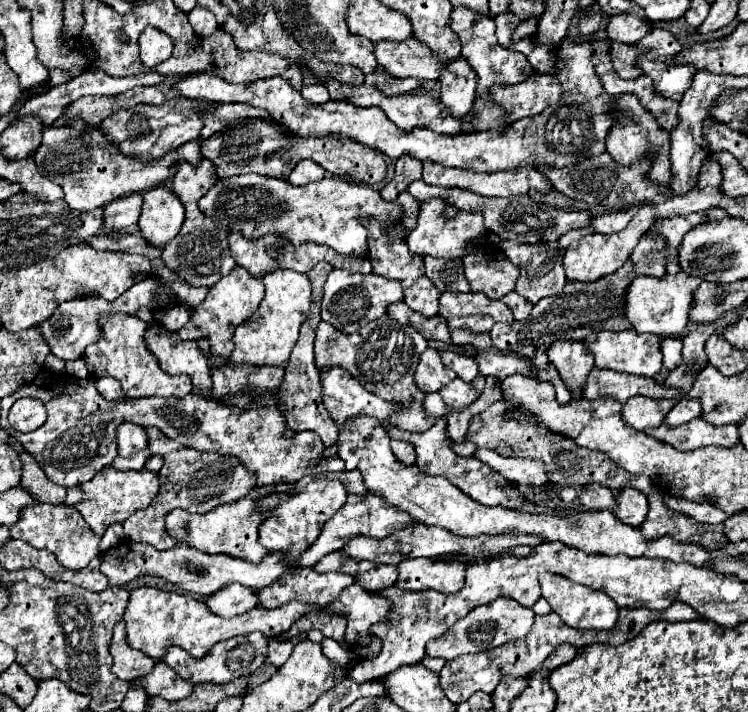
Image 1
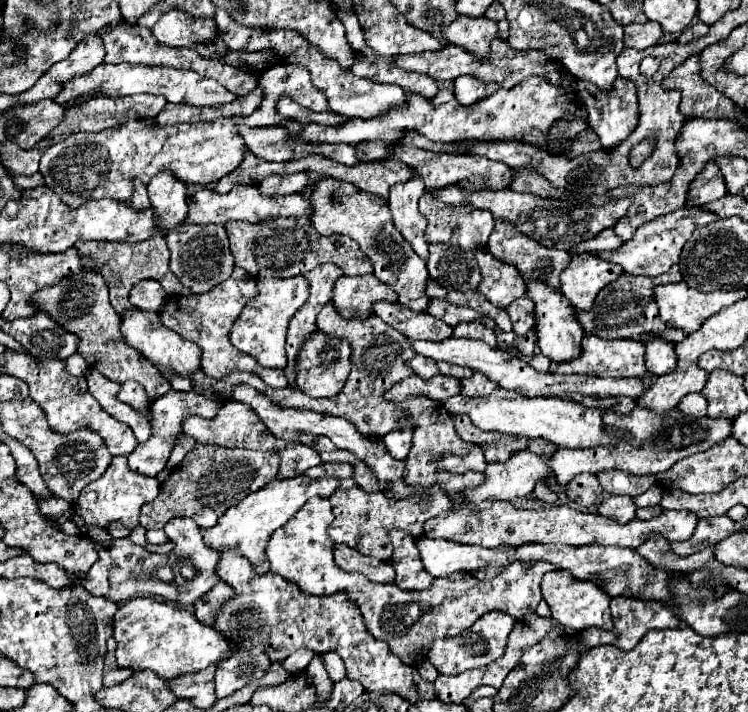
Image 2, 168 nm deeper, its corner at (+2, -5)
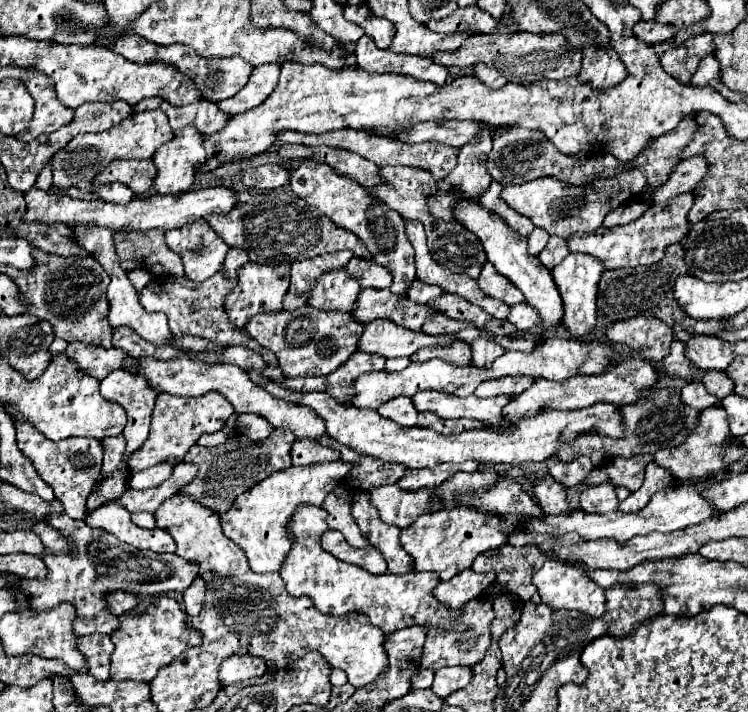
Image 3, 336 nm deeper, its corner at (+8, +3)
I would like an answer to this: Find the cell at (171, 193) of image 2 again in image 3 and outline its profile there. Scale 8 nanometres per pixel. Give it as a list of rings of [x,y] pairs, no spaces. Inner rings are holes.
[[[180,128],[174,132],[174,138],[160,146],[154,156],[154,166],[156,166],[156,176],[154,176],[154,190],[162,196],[180,196],[184,190],[190,190],[194,182],[194,166],[202,164],[206,160],[206,152],[202,146],[202,134],[196,132],[196,128]]]

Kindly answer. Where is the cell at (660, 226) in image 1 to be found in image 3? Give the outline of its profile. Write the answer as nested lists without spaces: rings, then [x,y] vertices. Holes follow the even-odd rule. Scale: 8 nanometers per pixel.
[[[684,194],[678,198],[672,198],[664,204],[652,204],[652,208],[648,208],[640,218],[636,218],[634,222],[626,224],[626,226],[616,226],[616,228],[604,228],[600,226],[596,232],[592,234],[576,234],[572,238],[568,238],[568,248],[570,252],[582,252],[582,254],[590,254],[598,260],[604,262],[606,270],[616,270],[616,268],[626,268],[626,266],[652,266],[658,264],[664,258],[664,252],[670,244],[678,244],[688,228],[688,212],[692,208],[694,196],[692,194]]]

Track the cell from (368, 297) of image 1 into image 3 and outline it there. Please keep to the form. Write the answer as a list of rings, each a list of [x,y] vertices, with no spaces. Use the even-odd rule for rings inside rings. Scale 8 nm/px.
[[[352,258],[348,262],[348,266],[346,266],[346,272],[354,280],[358,280],[358,284],[362,288],[380,290],[380,288],[388,288],[392,284],[392,274],[386,268],[382,268],[382,266],[374,264],[374,262],[360,260],[360,258]]]

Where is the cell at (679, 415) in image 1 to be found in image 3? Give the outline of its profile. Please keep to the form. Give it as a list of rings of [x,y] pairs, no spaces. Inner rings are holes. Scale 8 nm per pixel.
[[[690,382],[682,388],[682,402],[696,408],[696,410],[706,410],[718,402],[716,396],[708,394],[702,382]]]

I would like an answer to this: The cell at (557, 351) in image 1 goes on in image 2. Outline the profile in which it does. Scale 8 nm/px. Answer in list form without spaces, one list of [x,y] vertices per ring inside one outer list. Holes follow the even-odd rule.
[[[528,280],[526,282],[526,294],[534,302],[534,314],[536,314],[536,338],[538,346],[544,356],[548,356],[554,362],[568,362],[580,356],[580,342],[584,338],[584,330],[578,324],[578,318],[574,316],[572,304],[554,288],[540,280]]]

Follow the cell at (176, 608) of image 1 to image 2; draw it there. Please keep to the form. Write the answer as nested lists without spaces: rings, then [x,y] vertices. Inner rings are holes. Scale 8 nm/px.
[[[132,598],[118,608],[114,618],[114,640],[118,644],[118,668],[130,668],[134,672],[152,670],[164,680],[204,670],[226,658],[228,650],[234,648],[234,644],[228,644],[220,632],[200,624],[188,610],[152,598]]]

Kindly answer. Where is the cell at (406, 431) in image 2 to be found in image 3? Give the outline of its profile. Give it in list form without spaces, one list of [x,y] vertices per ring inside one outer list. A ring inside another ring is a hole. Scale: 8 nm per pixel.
[[[398,396],[388,400],[388,404],[382,404],[378,408],[378,414],[382,418],[392,418],[400,426],[414,426],[418,418],[418,410],[412,406],[412,400],[408,396]]]

